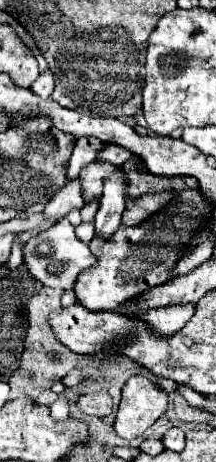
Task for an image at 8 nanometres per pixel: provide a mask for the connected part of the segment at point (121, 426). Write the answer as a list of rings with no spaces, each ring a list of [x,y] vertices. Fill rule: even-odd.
[[[133,376],[127,380],[127,384],[123,386],[123,398],[115,416],[115,432],[125,438],[125,440],[135,440],[139,438],[163,412],[167,410],[167,394],[165,390],[161,390],[157,384],[153,384],[151,380],[143,378],[143,376]]]

